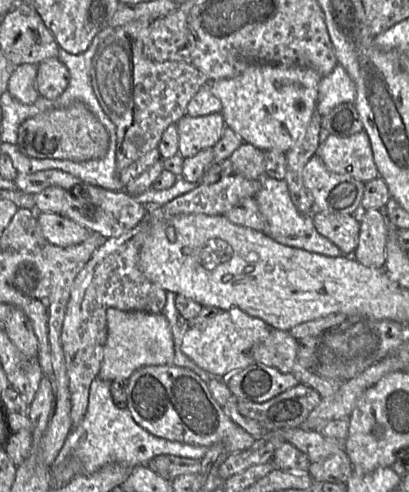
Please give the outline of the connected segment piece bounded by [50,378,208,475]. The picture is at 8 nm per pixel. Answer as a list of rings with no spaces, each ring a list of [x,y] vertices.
[[[96,378],[90,385],[89,389],[89,398],[88,398],[88,406],[87,410],[83,416],[83,419],[79,424],[73,426],[72,431],[66,438],[63,447],[61,448],[60,452],[58,453],[54,463],[50,466],[51,467],[55,464],[60,464],[66,459],[76,457],[78,458],[84,468],[83,475],[89,475],[97,472],[101,468],[111,464],[119,464],[128,467],[135,467],[138,465],[144,465],[150,461],[152,455],[172,455],[182,458],[194,459],[194,460],[201,460],[204,455],[206,454],[208,447],[204,446],[193,446],[189,444],[184,444],[176,441],[166,440],[160,437],[156,437],[141,426],[139,426],[132,418],[128,409],[120,409],[118,408],[112,399],[111,391],[110,391],[110,382],[107,380],[102,380]]]

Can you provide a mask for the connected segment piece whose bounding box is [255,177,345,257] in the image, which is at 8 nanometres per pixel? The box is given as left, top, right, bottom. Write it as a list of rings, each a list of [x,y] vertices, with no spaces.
[[[263,177],[261,188],[255,195],[255,200],[266,221],[263,233],[276,242],[285,246],[304,249],[324,256],[345,256],[335,244],[317,232],[311,215],[302,214],[297,210],[290,198],[285,179],[277,180],[274,178]]]

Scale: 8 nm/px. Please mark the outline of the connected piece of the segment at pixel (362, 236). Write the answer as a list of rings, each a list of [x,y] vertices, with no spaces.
[[[365,210],[358,219],[360,222],[359,242],[352,257],[364,266],[384,268],[388,219],[381,210]]]

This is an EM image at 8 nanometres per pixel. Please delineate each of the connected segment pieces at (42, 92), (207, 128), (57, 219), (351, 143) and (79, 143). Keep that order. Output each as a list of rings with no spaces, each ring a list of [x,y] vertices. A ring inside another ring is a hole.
[[[50,58],[37,66],[35,87],[39,95],[49,100],[57,99],[67,88],[70,73],[59,58]]]
[[[220,113],[200,117],[185,115],[176,124],[181,157],[191,158],[202,150],[213,148],[220,140],[226,124]]]
[[[38,212],[36,217],[45,239],[56,246],[68,247],[80,244],[92,233],[60,214]]]
[[[363,130],[349,137],[330,134],[317,154],[334,173],[350,175],[363,183],[379,177],[369,137]]]
[[[78,102],[24,121],[18,128],[15,146],[30,158],[84,162],[106,156],[109,134],[97,117],[83,103]]]

